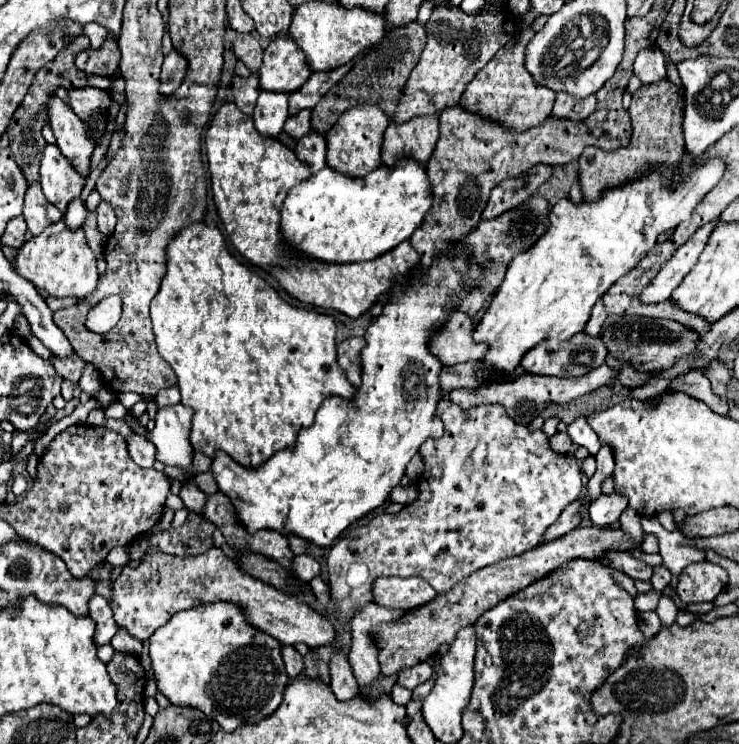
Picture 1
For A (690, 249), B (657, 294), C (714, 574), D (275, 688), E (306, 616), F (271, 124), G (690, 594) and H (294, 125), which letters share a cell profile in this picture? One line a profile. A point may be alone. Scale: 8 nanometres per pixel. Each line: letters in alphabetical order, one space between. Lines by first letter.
A B
C G
D
E
F
H

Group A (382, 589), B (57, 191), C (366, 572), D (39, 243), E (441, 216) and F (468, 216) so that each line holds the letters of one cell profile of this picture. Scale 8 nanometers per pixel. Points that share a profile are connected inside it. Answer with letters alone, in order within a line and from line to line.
A
B
C
D
E F

